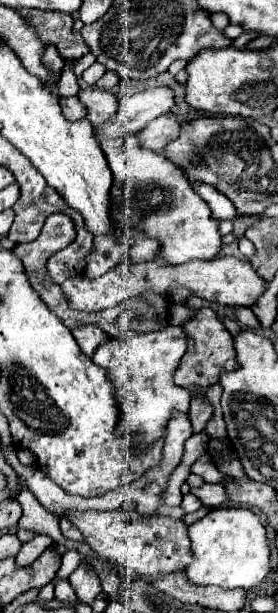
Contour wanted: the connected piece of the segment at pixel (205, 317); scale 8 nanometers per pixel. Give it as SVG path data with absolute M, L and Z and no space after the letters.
M210 308L196 310L196 316L184 326L184 330L188 334L188 350L182 358L182 364L178 366L174 374L174 384L190 390L192 394L204 394L210 384L218 382L222 368L226 368L226 372L230 368L238 368L238 364L234 364L232 334L224 328L224 324L218 320L218 316Z

